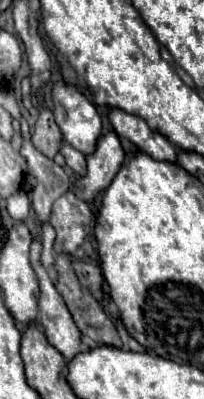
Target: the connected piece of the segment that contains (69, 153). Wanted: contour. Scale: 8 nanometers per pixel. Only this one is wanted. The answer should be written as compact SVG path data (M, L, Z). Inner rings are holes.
M62 143L60 153L64 155L66 165L74 171L76 177L84 177L84 175L86 175L86 157L84 157L80 151L76 151L76 149L74 149L72 145L68 145L68 143Z

